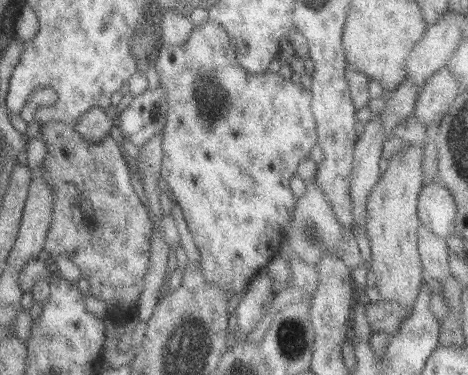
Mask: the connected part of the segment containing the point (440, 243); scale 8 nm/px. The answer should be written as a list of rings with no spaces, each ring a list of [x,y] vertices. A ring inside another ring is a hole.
[[[420,223],[416,230],[416,239],[418,239],[417,249],[421,268],[432,277],[434,282],[450,276],[448,271],[450,247],[447,239],[432,234]]]

